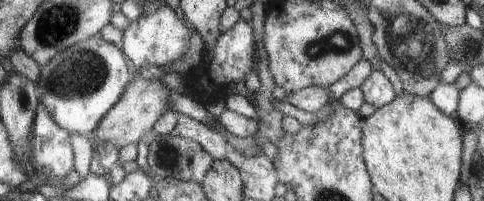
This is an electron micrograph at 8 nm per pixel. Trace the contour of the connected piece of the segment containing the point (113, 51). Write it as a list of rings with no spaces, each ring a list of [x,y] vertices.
[[[98,34],[61,50],[46,66],[40,67],[38,84],[44,92],[39,98],[48,106],[60,128],[70,134],[90,136],[94,133],[130,84],[133,72],[124,56],[121,44],[107,42]]]

